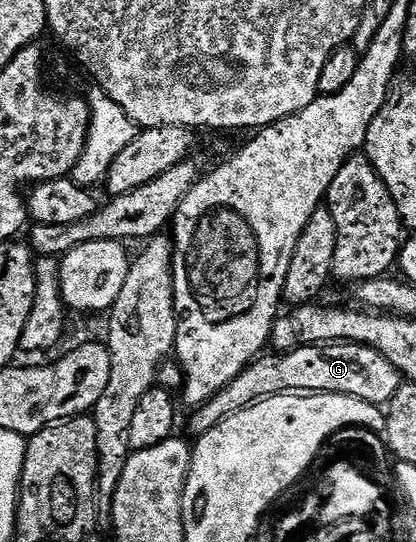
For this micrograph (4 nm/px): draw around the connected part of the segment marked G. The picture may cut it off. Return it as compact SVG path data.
M324 343L314 347L298 347L296 351L267 353L246 367L236 379L229 381L229 385L225 385L217 397L210 399L203 407L194 408L187 427L192 431L192 436L204 435L238 411L244 411L262 399L272 399L275 395L344 395L357 397L366 403L386 405L400 385L399 370L369 345Z

